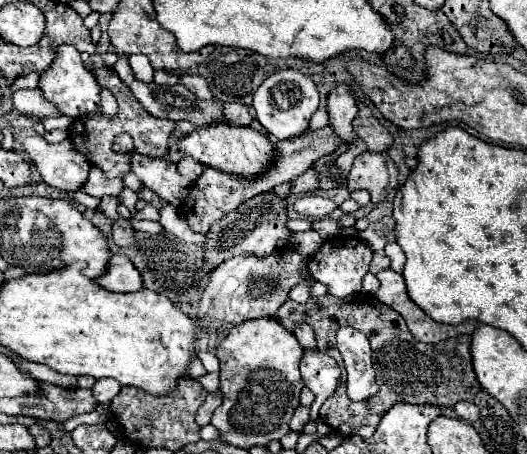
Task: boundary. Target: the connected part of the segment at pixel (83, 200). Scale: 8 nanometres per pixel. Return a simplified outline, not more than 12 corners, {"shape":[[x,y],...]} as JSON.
{"shape":[[84,192],[67,193],[72,202],[96,209],[100,199]]}

